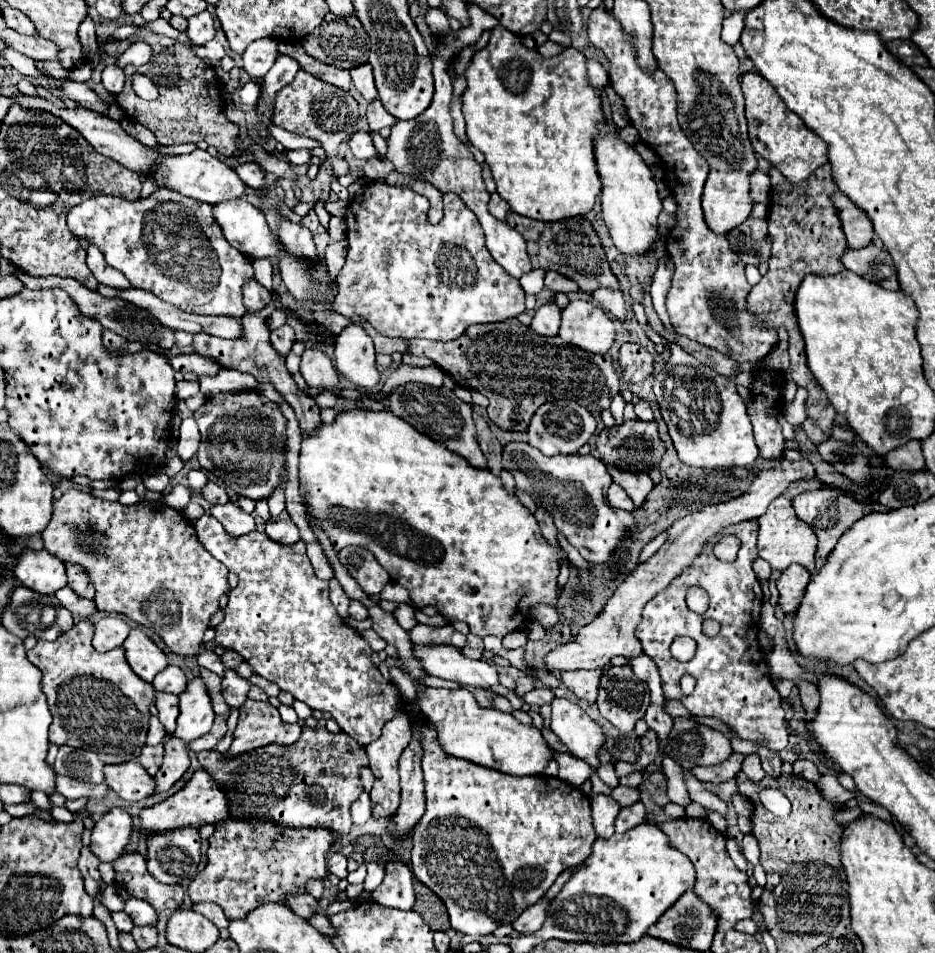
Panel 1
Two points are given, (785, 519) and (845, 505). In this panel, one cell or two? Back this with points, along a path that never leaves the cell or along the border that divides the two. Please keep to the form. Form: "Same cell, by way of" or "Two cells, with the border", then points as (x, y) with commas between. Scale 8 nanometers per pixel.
Two cells, with the border (792, 500), (795, 514), (803, 522), (812, 526), (814, 533), (817, 535), (816, 559)

